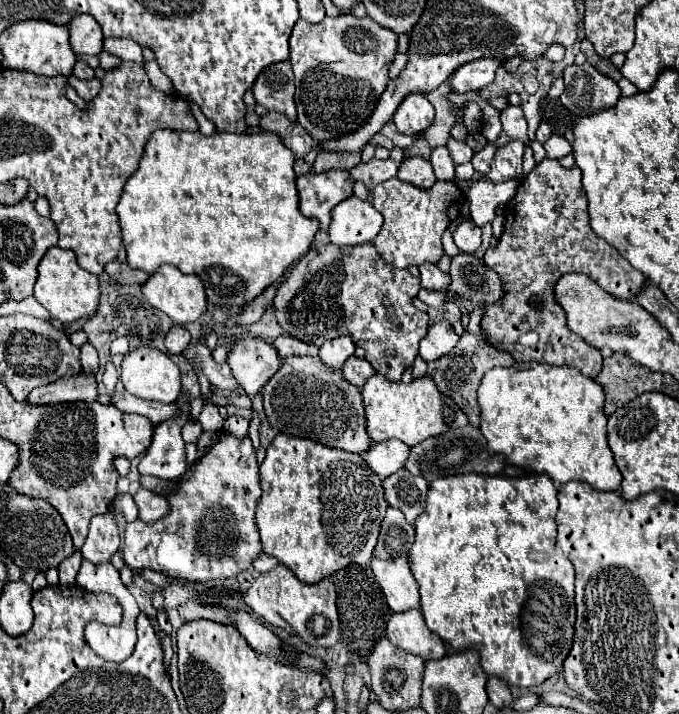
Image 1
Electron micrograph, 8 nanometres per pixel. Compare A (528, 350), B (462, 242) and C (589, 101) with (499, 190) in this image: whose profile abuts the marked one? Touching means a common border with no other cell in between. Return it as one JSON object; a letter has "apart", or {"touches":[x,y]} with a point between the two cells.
{"A":{"touches":[514,193]},"B":{"touches":[475,223]},"C":"apart"}

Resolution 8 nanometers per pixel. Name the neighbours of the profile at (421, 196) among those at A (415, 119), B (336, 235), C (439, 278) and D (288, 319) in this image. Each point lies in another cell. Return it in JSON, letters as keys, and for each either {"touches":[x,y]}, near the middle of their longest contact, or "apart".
{"A":"apart","B":{"touches":[381,215]},"C":{"touches":[427,261]},"D":{"touches":[385,261]}}

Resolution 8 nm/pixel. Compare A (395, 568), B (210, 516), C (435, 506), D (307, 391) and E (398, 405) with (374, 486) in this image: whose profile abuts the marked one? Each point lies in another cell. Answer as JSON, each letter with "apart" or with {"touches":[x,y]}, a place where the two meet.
{"A":{"touches":[378,534]},"B":{"touches":[255,509]},"C":"apart","D":{"touches":[321,443]},"E":"apart"}

